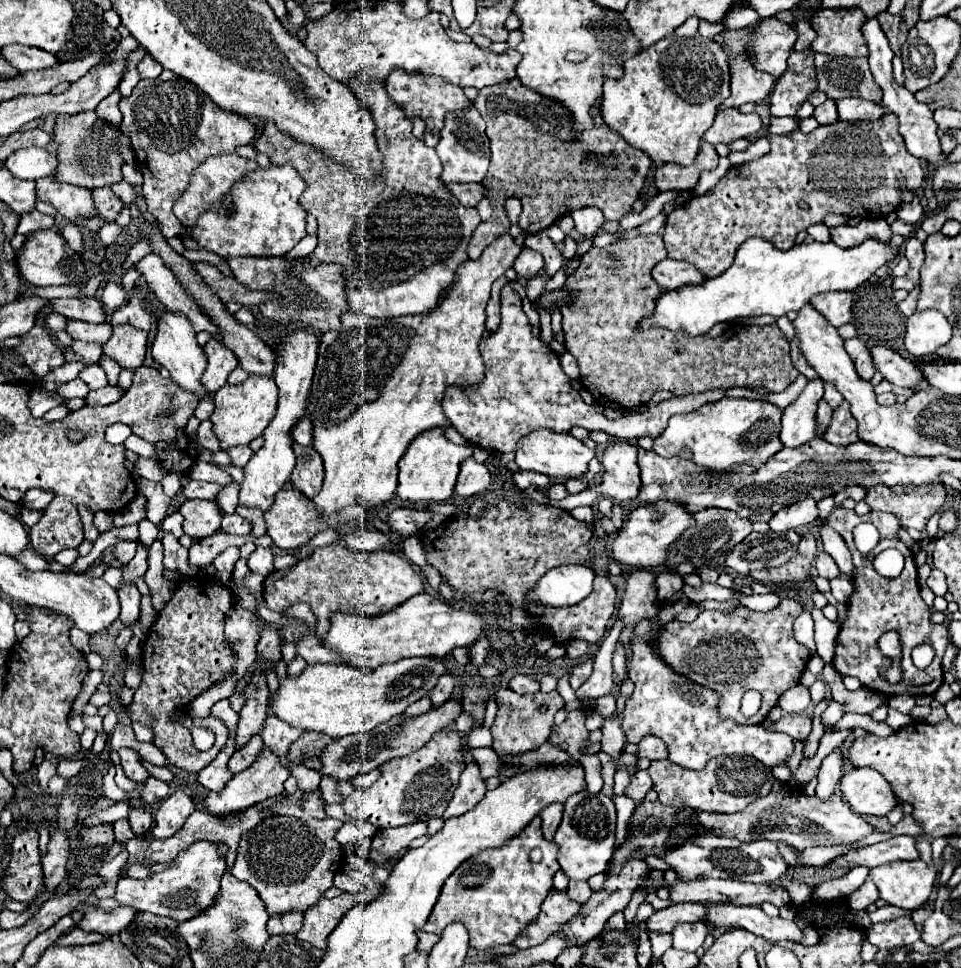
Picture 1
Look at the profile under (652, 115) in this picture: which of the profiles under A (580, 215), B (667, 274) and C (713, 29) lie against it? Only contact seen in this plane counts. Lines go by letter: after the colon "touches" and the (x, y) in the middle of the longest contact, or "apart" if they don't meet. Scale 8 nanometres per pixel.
A: apart
B: apart
C: touches (704, 36)

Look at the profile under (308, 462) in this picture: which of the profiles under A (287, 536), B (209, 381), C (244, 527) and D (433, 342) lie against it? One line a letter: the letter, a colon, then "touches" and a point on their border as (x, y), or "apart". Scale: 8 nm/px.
A: touches (300, 491)
B: apart
C: apart
D: touches (323, 470)

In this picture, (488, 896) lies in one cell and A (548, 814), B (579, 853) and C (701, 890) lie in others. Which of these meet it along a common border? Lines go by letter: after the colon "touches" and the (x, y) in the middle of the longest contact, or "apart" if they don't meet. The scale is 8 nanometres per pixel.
A: touches (542, 831)
B: touches (557, 854)
C: apart

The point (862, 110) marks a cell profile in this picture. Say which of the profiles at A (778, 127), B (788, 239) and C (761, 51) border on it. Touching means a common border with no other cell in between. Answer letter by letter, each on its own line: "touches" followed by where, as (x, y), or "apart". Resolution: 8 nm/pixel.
A: apart
B: touches (863, 120)
C: apart

